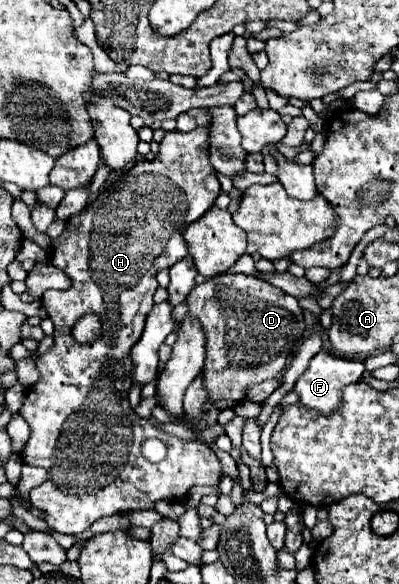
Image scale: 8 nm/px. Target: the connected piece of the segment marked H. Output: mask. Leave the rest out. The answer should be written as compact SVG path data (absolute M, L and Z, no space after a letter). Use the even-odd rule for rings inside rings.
M199 126L191 132L165 132L157 160L137 164L115 184L99 194L79 216L67 222L67 230L53 240L53 264L61 268L71 280L71 290L47 290L41 298L47 316L55 324L55 346L47 354L37 358L41 378L27 390L25 402L19 414L31 426L31 436L21 452L23 464L41 466L49 472L49 478L35 490L29 500L35 508L45 512L45 522L63 534L75 536L89 528L99 516L129 514L139 510L153 510L159 500L183 500L197 484L217 486L223 470L215 452L201 442L183 442L173 436L163 436L149 420L139 418L129 406L127 392L131 388L131 346L141 338L145 318L153 308L153 294L157 290L155 274L163 268L171 268L175 262L187 256L187 242L183 230L199 220L217 200L221 184L217 172L209 162L211 126ZM87 312L95 312L103 322L103 336L89 344L79 344L71 336L73 324ZM147 438L163 438L167 444L167 458L159 464L151 464L141 454L141 444Z

